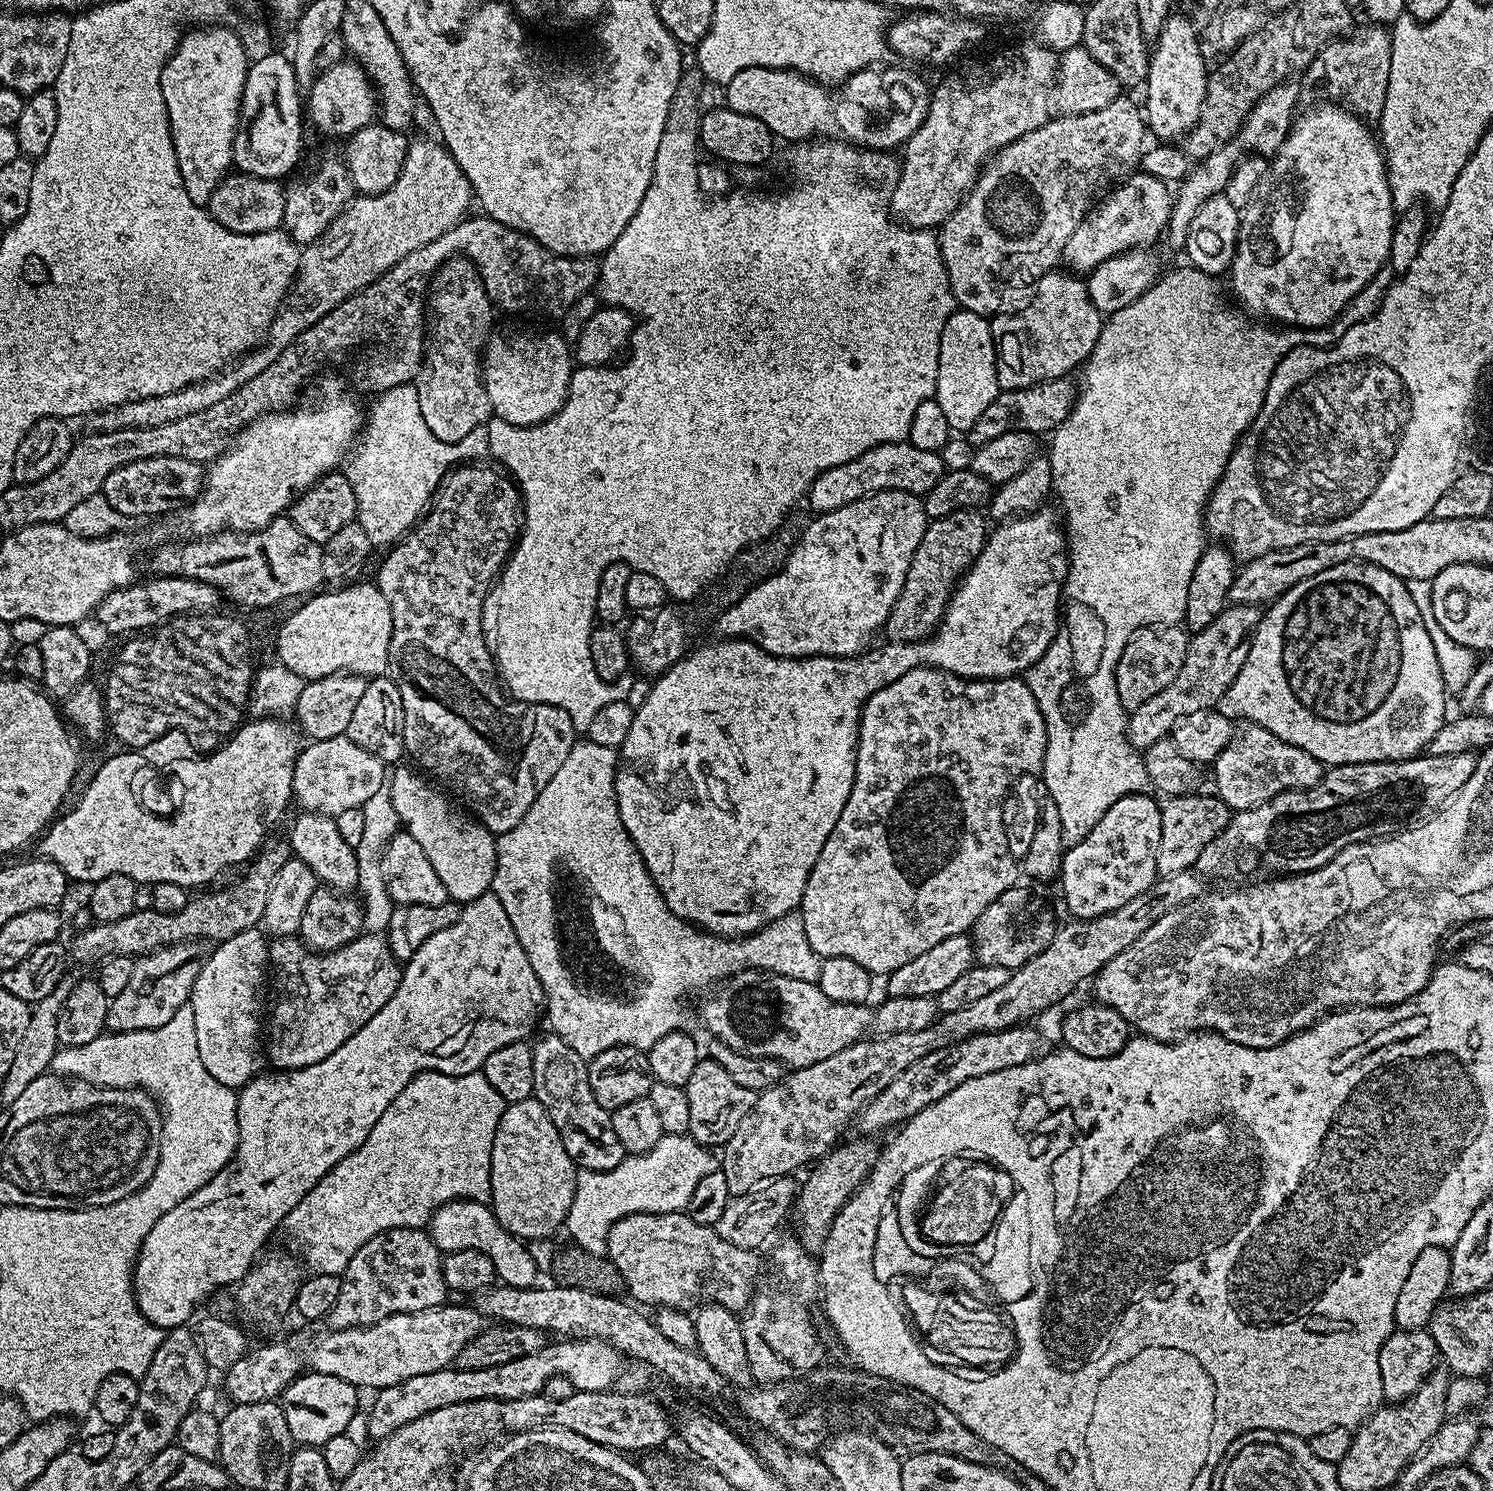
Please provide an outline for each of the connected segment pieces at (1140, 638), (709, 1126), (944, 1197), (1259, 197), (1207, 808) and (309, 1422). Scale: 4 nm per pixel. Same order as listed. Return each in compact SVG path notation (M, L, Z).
M1151 624L1132 633L1116 667L1116 693L1125 710L1142 706L1146 698L1154 698L1158 690L1166 690L1166 686L1174 682L1174 674L1182 670L1189 639L1189 633L1178 624Z
M702 1058L698 1066L694 1066L694 1074L690 1074L690 1082L683 1087L690 1104L690 1126L687 1135L705 1146L723 1146L728 1143L734 1130L752 1113L756 1106L757 1093L746 1086L738 1086L718 1062Z
M972 1162L953 1180L937 1187L931 1193L922 1215L919 1217L923 1238L932 1244L955 1245L957 1242L979 1242L987 1237L996 1225L1002 1209L1002 1196L996 1188L1006 1184L1006 1177L999 1168L988 1162Z
M1324 102L1321 104L1324 104L1321 108L1312 108L1305 116L1300 114L1295 117L1287 138L1284 139L1282 146L1276 151L1276 155L1271 157L1266 174L1262 174L1262 182L1258 182L1251 202L1242 209L1240 225L1238 226L1236 256L1232 260L1230 269L1232 292L1238 299L1244 300L1242 308L1245 313L1256 318L1267 318L1272 322L1285 320L1285 325L1301 330L1320 330L1331 325L1336 317L1340 315L1340 311L1366 287L1370 282L1370 278L1374 278L1374 274L1378 274L1378 270L1388 264L1392 231L1396 229L1398 219L1396 207L1392 205L1392 195L1388 185L1388 171L1384 165L1382 145L1374 135L1373 129L1371 132L1368 129L1371 127L1365 121L1339 103Z
M1215 794L1209 796L1173 796L1161 807L1162 838L1156 843L1156 871L1160 876L1173 876L1179 872L1189 871L1195 865L1198 854L1202 854L1206 842L1210 842L1232 819L1233 809L1226 806L1226 802Z
M304 1372L287 1387L280 1397L293 1443L322 1448L334 1437L345 1435L358 1408L359 1389L345 1379L321 1372Z

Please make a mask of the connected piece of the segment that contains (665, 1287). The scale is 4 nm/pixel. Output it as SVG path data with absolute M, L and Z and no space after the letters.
M677 1210L674 1213L666 1214L634 1213L632 1215L627 1215L620 1219L620 1221L617 1221L612 1226L611 1230L609 1230L607 1248L608 1251L606 1254L615 1268L619 1270L620 1277L625 1284L626 1290L628 1288L629 1292L634 1296L632 1298L641 1305L650 1304L652 1308L674 1308L680 1311L690 1312L698 1308L700 1304L707 1302L726 1306L727 1309L737 1314L743 1313L751 1305L751 1299L754 1295L752 1280L757 1276L760 1270L759 1253L753 1249L734 1246L732 1242L726 1242L725 1239L722 1239L721 1236L717 1234L713 1225L694 1222L686 1212Z

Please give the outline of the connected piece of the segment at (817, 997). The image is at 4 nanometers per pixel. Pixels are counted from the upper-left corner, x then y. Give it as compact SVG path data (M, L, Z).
M745 968L727 977L719 986L713 987L711 992L712 997L700 1008L700 1016L715 1039L747 1056L778 1060L792 1070L814 1066L814 1062L822 1062L838 1054L838 1050L846 1050L851 1044L865 1039L872 1028L874 1012L868 1004L834 1002L834 998L826 998L826 994L822 994L817 983L786 978L773 972L761 972L758 968Z

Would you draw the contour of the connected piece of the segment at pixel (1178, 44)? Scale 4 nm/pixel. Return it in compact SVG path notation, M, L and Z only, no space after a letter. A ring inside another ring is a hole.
M1173 11L1162 26L1162 34L1154 41L1148 58L1148 93L1142 99L1142 111L1146 128L1160 142L1176 142L1188 135L1202 114L1202 102L1206 98L1209 65L1204 65L1206 53L1202 47L1198 28L1182 13Z

